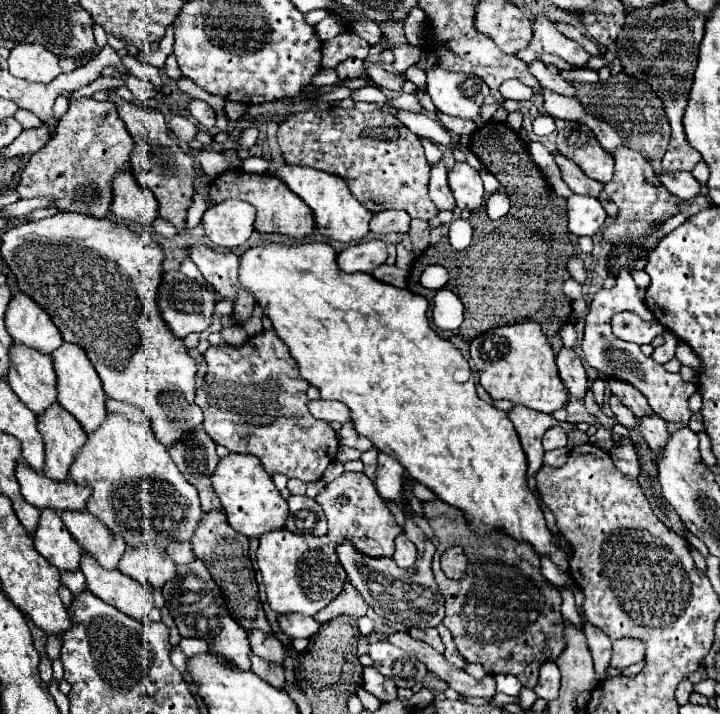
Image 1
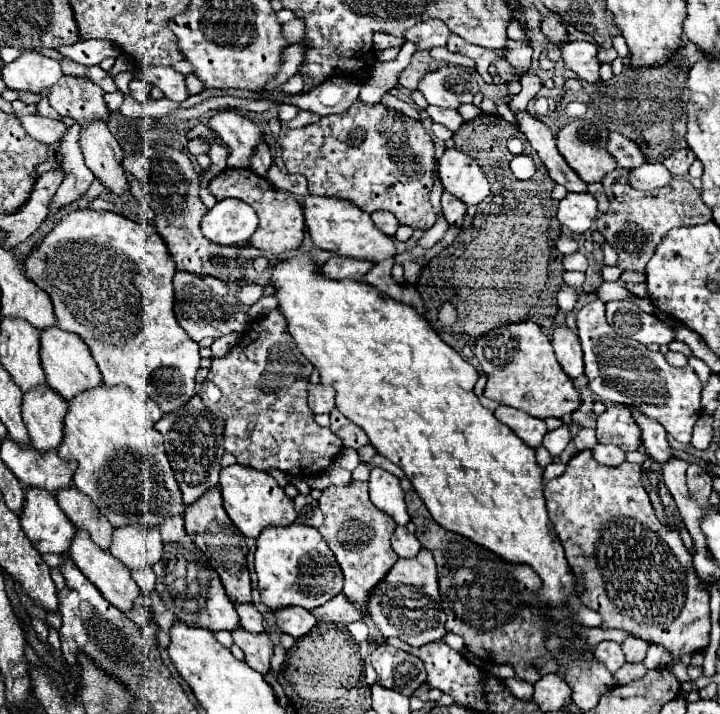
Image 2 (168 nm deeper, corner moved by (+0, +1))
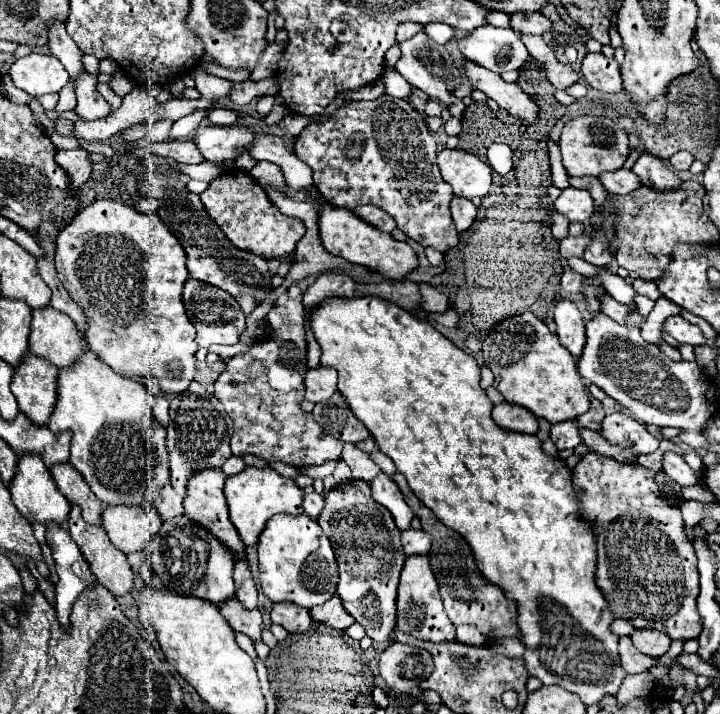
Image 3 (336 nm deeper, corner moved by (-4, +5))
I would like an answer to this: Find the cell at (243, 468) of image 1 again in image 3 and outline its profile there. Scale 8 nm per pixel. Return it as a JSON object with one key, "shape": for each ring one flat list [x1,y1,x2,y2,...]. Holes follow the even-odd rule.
{"shape":[[244,467,240,473,226,479,224,495,230,507,230,521,238,529,244,545,254,545,258,535,262,533,266,521,276,513,286,515,300,515,302,509,302,491,296,483,288,477,282,477,274,469,258,469,258,467]]}

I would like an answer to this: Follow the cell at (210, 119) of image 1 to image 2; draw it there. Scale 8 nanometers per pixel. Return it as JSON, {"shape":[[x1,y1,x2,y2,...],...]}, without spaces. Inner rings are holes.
{"shape":[[220,111,208,121,208,125,230,147,228,167,250,167,250,159,254,157,258,145,264,141,262,129,250,119,240,117,232,111]]}

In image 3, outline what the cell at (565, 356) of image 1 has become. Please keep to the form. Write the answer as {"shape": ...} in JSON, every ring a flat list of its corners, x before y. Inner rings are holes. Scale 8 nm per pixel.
{"shape":[[560,301,554,307,554,321,558,325,560,343,578,361,584,349,584,317,572,301]]}

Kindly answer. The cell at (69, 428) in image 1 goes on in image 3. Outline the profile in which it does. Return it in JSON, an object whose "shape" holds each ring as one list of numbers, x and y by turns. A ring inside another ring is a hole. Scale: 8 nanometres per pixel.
{"shape":[[28,353,26,361,14,371,12,393,20,411,36,427,46,427,58,401,58,369]]}

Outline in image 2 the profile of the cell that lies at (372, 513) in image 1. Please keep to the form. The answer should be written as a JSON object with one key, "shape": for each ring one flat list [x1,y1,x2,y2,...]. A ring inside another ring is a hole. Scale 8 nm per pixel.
{"shape":[[350,481,344,487,330,485,328,489,322,491,318,505,324,513,324,523,318,527,318,531,332,549,332,553,336,555,336,561,344,573,342,593,366,617,368,615,366,603,372,589,382,581,382,577,386,577,386,573,398,561,398,555,390,547,396,523,390,515,382,513,372,505,372,501,368,499,368,483,360,481]]}

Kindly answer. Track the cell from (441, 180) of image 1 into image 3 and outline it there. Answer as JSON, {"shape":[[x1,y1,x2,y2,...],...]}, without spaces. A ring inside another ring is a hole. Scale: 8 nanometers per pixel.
{"shape":[[452,197,450,213,452,213,452,221,460,233,466,231,476,219,474,203,470,199,464,199,464,197]]}

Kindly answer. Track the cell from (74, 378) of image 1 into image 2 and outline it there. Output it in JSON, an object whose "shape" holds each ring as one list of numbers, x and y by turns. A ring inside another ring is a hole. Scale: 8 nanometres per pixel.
{"shape":[[56,325,40,331,40,361,46,373,46,383,64,399,72,399,80,391,102,385,102,375,98,373,98,367,94,365,94,359,90,357,86,343,76,333,62,331]]}

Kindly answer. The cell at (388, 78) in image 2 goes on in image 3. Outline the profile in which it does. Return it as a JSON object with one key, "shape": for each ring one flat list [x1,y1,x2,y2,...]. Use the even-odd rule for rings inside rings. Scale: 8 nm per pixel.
{"shape":[[394,67,386,69,386,73,382,73,380,81,384,83,384,91,388,95,394,95,398,99,406,99,410,95,410,83]]}

